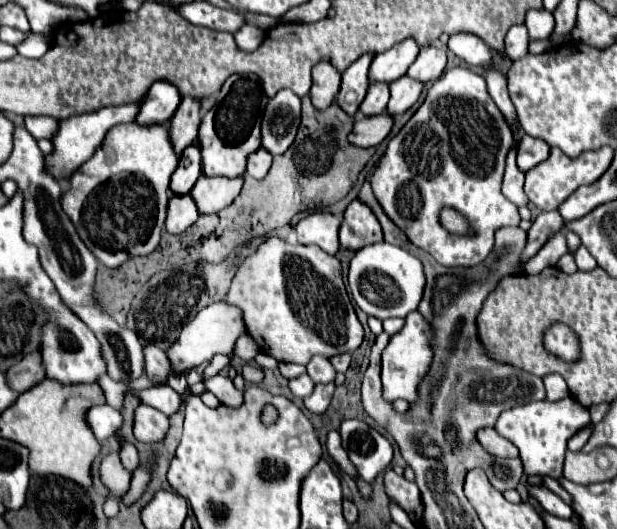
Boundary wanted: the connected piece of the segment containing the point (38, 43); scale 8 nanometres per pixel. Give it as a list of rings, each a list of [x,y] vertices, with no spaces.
[[[31,33],[16,49],[24,57],[38,59],[47,52],[49,43],[41,34]]]

